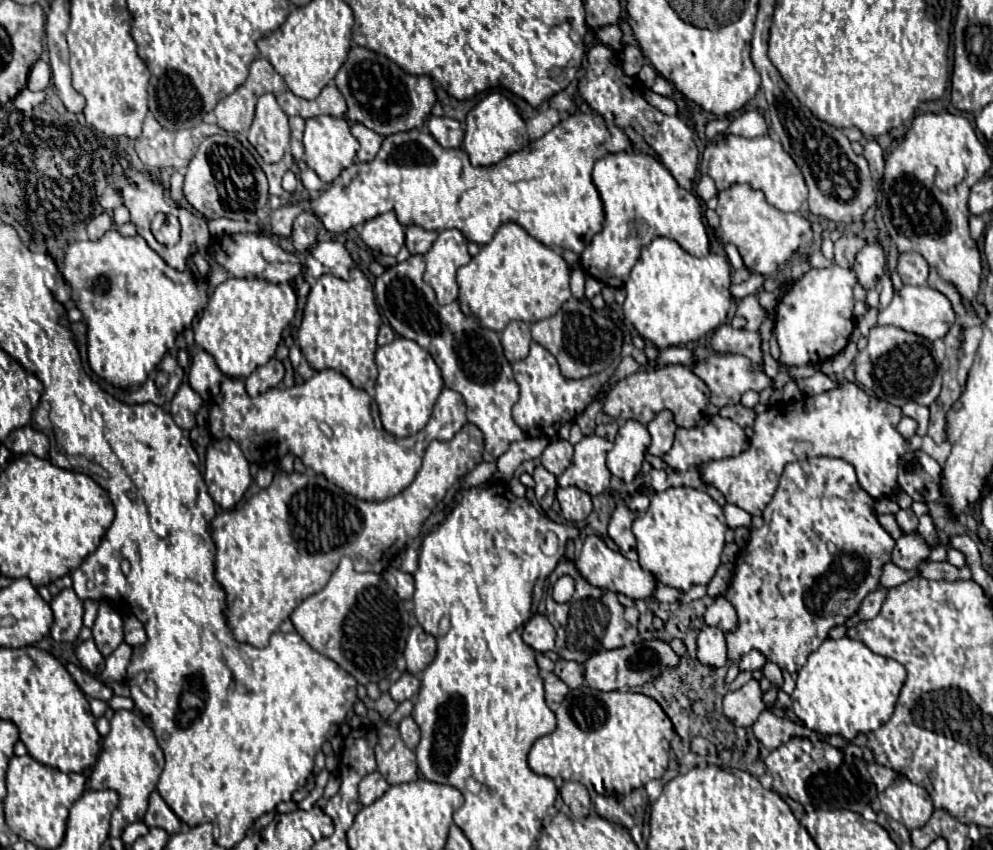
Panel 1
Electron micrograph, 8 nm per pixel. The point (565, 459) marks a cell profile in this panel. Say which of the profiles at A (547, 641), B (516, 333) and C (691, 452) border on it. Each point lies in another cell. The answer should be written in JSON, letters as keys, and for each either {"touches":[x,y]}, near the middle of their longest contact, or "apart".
{"A":"apart","B":"apart","C":"apart"}

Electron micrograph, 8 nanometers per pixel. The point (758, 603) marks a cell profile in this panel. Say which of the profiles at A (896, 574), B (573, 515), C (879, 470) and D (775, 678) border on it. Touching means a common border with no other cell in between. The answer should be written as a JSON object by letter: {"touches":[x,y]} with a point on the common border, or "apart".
{"A":{"touches":[881,571]},"B":"apart","C":{"touches":[816,456]},"D":{"touches":[777,665]}}

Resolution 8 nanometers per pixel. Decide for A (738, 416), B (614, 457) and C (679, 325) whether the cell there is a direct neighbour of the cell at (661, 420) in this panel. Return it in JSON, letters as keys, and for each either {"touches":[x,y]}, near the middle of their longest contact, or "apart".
{"A":"apart","B":{"touches":[650,437]},"C":"apart"}

